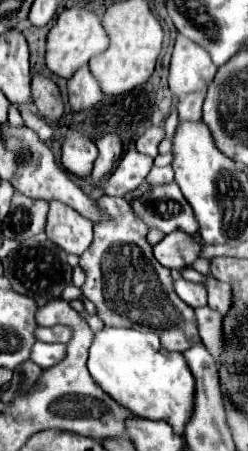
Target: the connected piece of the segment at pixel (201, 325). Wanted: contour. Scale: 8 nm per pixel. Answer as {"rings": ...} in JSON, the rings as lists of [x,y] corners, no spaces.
{"rings":[[[208,305],[198,307],[196,309],[196,321],[198,321],[198,331],[200,331],[202,343],[216,359],[216,353],[220,353],[220,325],[222,325],[220,313],[210,309]]]}

